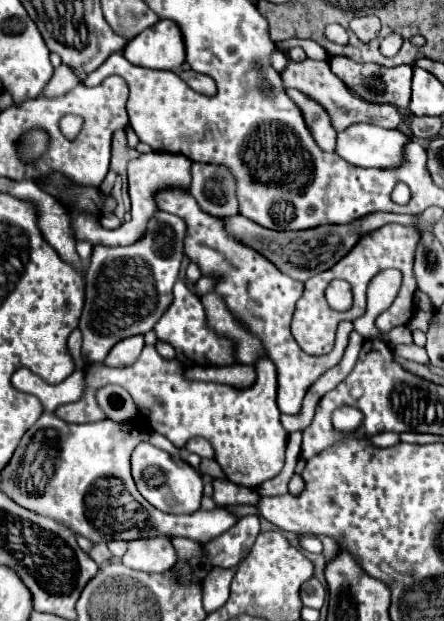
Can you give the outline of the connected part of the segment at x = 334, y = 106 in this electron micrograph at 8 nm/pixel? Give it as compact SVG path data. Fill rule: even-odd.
M305 59L303 63L295 63L295 61L289 61L289 67L283 71L283 85L289 89L289 87L295 87L307 95L311 95L311 99L315 99L317 103L321 103L323 107L329 109L329 115L333 119L333 127L343 131L355 123L371 123L371 125L379 125L379 127L387 127L387 129L395 129L401 121L397 109L391 104L377 104L369 103L355 97L353 93L349 93L349 89L331 73L329 65L325 61L311 61L311 59Z

